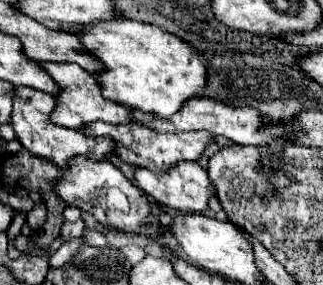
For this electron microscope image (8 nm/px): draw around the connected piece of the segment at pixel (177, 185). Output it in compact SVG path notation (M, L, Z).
M196 161L194 163L176 163L174 167L170 167L162 175L146 171L146 169L136 169L134 181L146 195L154 197L156 203L168 205L168 207L178 209L178 211L202 213L204 209L208 209L208 199L214 195L214 187L206 175L206 169L200 167Z

